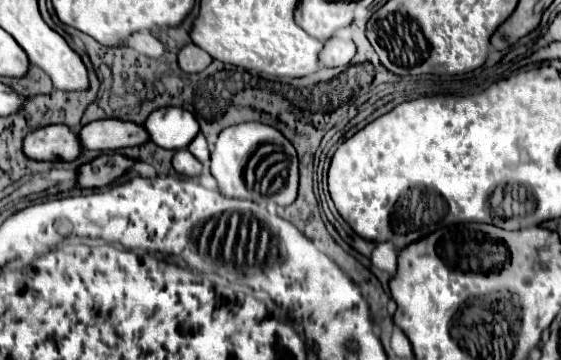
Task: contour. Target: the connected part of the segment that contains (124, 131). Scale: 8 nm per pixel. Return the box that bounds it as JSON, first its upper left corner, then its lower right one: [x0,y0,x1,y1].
[79,119,149,149]

